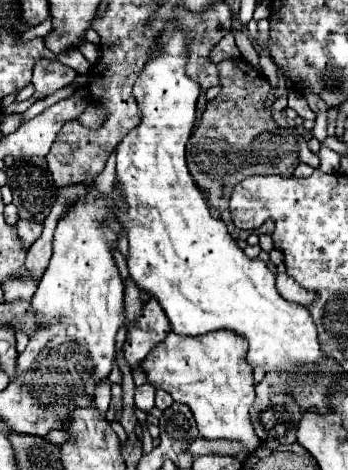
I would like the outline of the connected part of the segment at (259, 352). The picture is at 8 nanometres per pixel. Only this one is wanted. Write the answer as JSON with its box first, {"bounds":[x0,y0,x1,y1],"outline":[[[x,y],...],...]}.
{"bounds":[116,23,329,391],"outline":[[[167,23],[167,31],[163,33],[161,37],[161,43],[163,43],[163,49],[153,53],[151,59],[147,61],[145,65],[145,71],[139,75],[135,87],[133,87],[133,95],[139,103],[139,109],[141,109],[141,125],[135,127],[116,148],[116,160],[117,160],[117,185],[119,189],[123,191],[125,195],[125,203],[127,203],[127,209],[125,211],[119,211],[119,223],[121,227],[125,227],[125,233],[127,233],[127,239],[129,239],[129,257],[127,257],[127,265],[129,265],[129,271],[131,271],[131,277],[133,281],[137,283],[139,289],[143,291],[149,291],[163,307],[163,311],[167,313],[169,321],[171,321],[171,327],[175,333],[179,335],[205,335],[205,333],[211,333],[211,331],[217,331],[217,329],[231,329],[239,335],[243,335],[249,343],[249,353],[247,353],[247,361],[257,367],[257,365],[265,365],[267,369],[275,369],[279,373],[279,377],[285,381],[285,389],[291,391],[291,379],[297,377],[297,373],[293,371],[295,367],[301,367],[301,365],[317,365],[317,363],[323,363],[325,359],[329,359],[321,349],[319,349],[319,339],[317,339],[317,329],[315,329],[315,323],[309,315],[309,311],[303,307],[303,305],[297,305],[297,303],[289,303],[285,301],[277,289],[275,289],[275,275],[267,269],[267,265],[261,261],[261,259],[249,259],[245,257],[243,249],[237,247],[237,243],[231,239],[231,235],[227,233],[227,225],[223,221],[217,221],[211,217],[209,213],[209,207],[205,203],[205,199],[201,197],[191,173],[187,171],[187,163],[185,163],[185,143],[191,135],[191,129],[193,129],[193,123],[195,123],[195,103],[197,103],[197,97],[201,93],[199,85],[189,79],[185,75],[185,63],[187,63],[187,57],[185,57],[185,35],[179,31],[179,29],[173,29],[171,23]]]}

